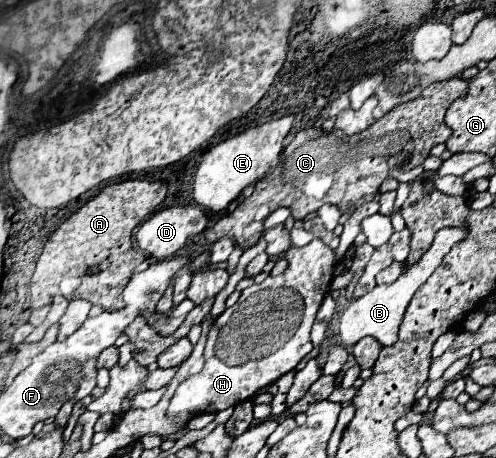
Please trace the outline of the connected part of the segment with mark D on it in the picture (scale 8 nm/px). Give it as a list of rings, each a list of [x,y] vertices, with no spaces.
[[[171,206],[151,214],[149,220],[143,222],[141,228],[137,230],[135,240],[143,252],[151,254],[157,260],[167,260],[175,256],[191,236],[201,234],[205,228],[207,228],[207,216],[199,206]]]

